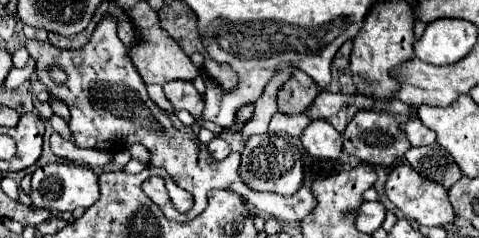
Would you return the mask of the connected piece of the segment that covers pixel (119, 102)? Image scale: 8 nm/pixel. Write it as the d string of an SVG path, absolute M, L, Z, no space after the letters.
M103 18L97 26L97 30L93 32L89 44L85 44L81 50L61 50L57 46L53 46L49 40L25 40L25 48L29 50L29 54L35 58L37 62L37 74L39 70L47 70L49 64L57 64L61 66L67 74L69 74L69 80L67 84L55 84L51 78L49 82L47 80L47 72L41 72L41 82L49 88L49 98L55 98L55 100L61 100L67 104L67 108L71 110L71 120L69 120L69 128L73 132L73 140L79 148L97 148L97 150L111 150L111 152L119 152L123 148L127 148L129 144L133 142L139 142L143 144L149 154L151 154L151 164L153 166L163 166L171 176L173 180L189 190L193 196L195 196L195 204L193 208L187 212L187 214L167 214L169 220L177 220L177 222L185 222L185 220L193 220L195 216L199 216L203 210L205 210L205 196L209 190L213 188L223 188L223 190L231 190L235 194L239 194L247 206L255 206L259 212L265 212L277 220L283 220L283 222L297 222L297 220L303 220L305 216L311 214L311 210L315 210L317 206L317 200L313 198L313 192L311 192L311 186L301 186L299 192L295 196L279 196L279 194L269 194L269 192L253 192L249 190L243 180L239 178L239 154L233 152L229 154L225 160L217 162L209 156L207 152L207 146L199 142L199 138L195 136L195 132L191 128L185 128L181 126L181 122L175 118L175 114L167 114L167 112L161 112L153 102L151 98L147 96L147 90L145 90L145 84L141 80L141 76L137 74L137 70L133 68L133 62L131 58L127 56L127 50L125 50L125 44L117 38L117 20L115 18Z

